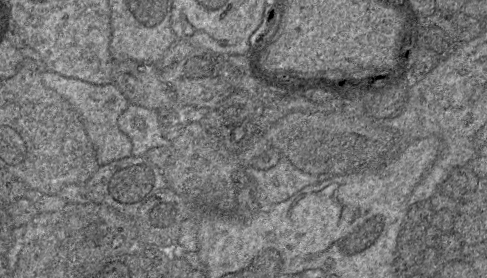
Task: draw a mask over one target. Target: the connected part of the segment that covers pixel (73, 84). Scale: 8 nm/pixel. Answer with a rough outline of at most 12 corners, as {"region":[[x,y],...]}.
{"region":[[49,69],[46,87],[77,111],[100,166],[131,156],[118,126],[130,102],[95,85]]}

